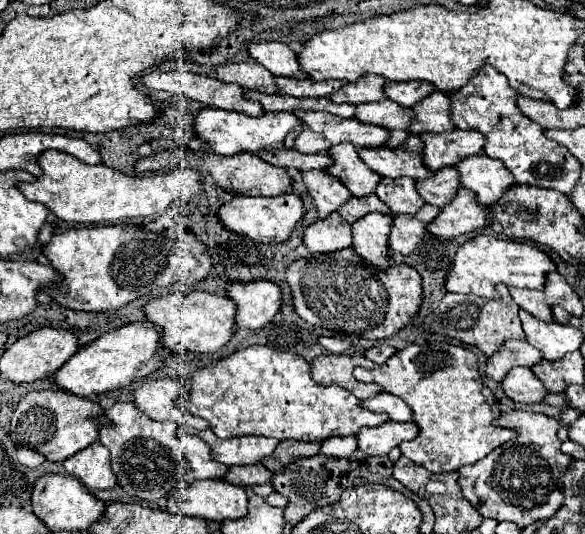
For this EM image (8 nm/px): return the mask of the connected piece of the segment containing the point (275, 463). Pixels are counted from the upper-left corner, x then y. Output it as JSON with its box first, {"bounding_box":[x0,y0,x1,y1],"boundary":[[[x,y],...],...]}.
{"bounding_box":[262,440,320,472],"boundary":[[[282,440],[278,444],[278,448],[274,450],[274,454],[264,458],[262,464],[270,472],[280,472],[280,468],[288,466],[292,460],[308,458],[308,456],[316,456],[316,454],[320,454],[320,444],[304,444],[300,440]]]}

